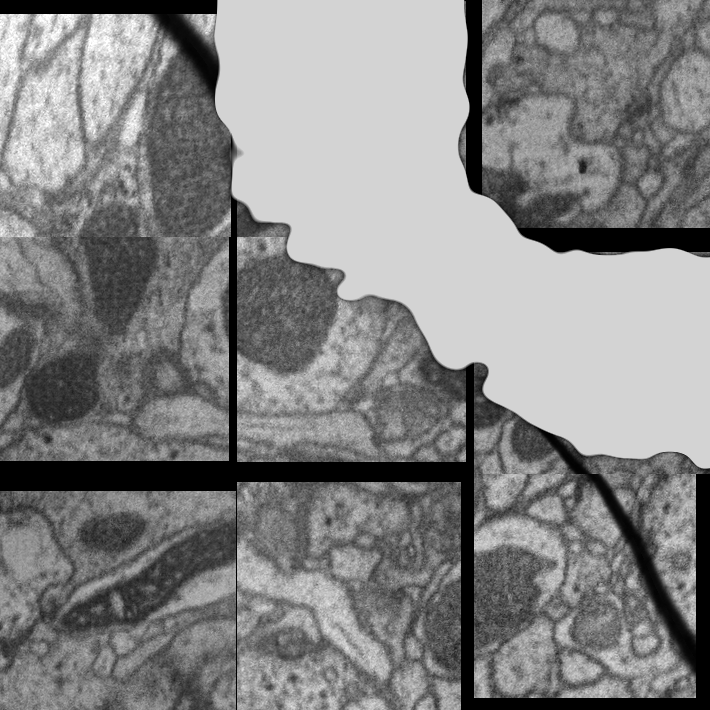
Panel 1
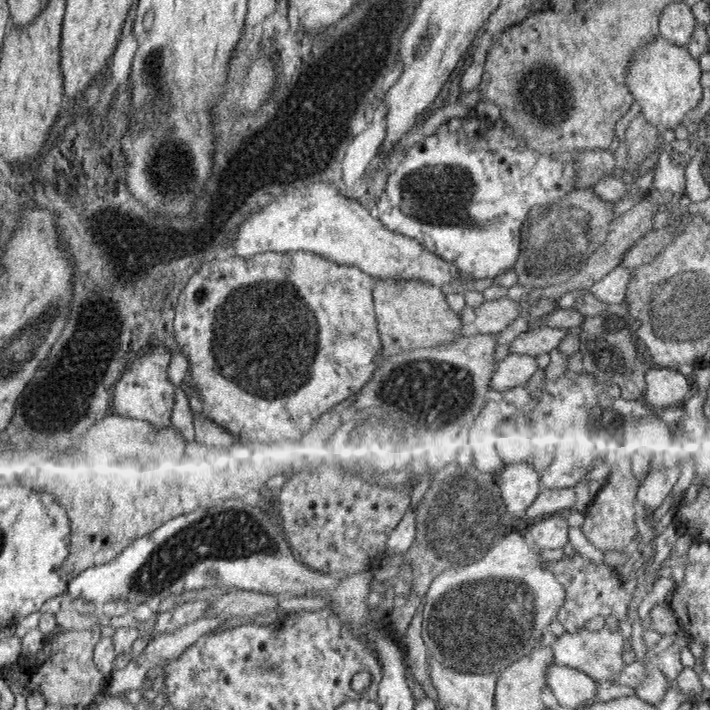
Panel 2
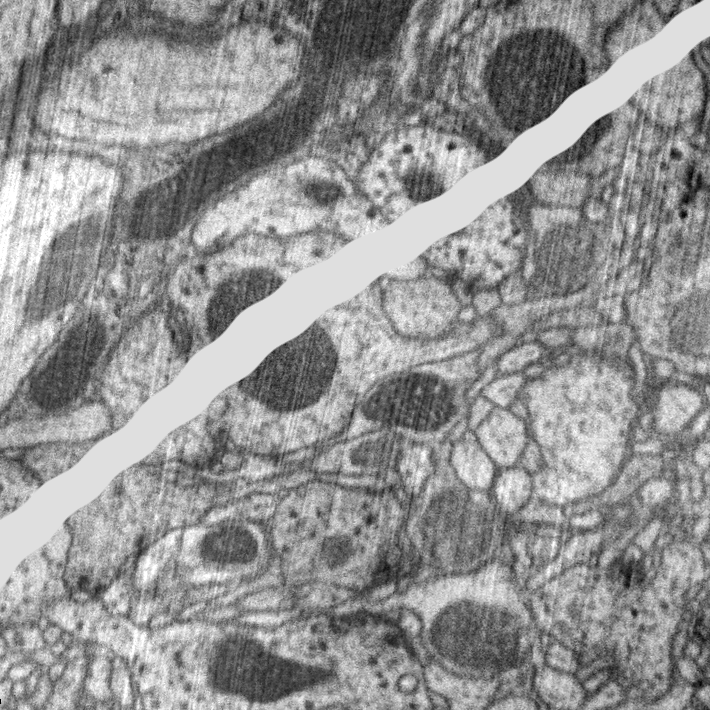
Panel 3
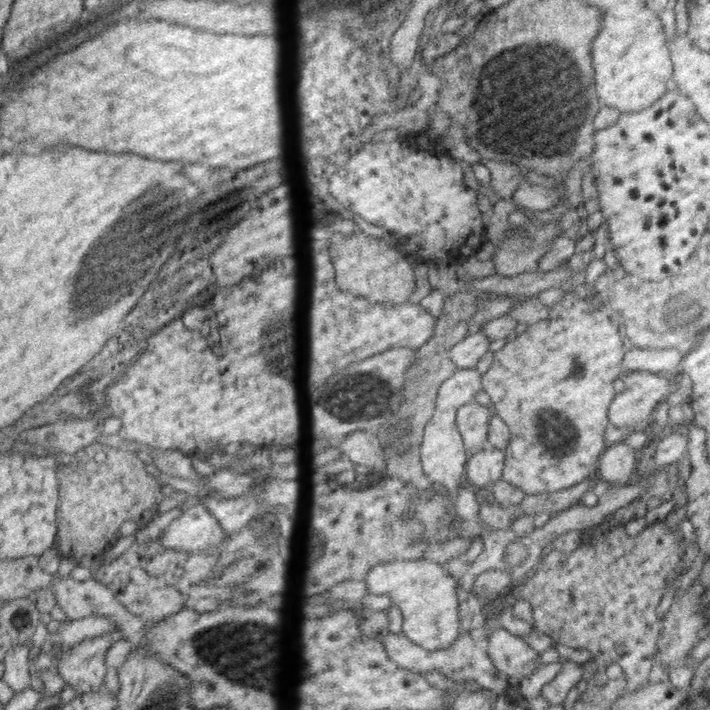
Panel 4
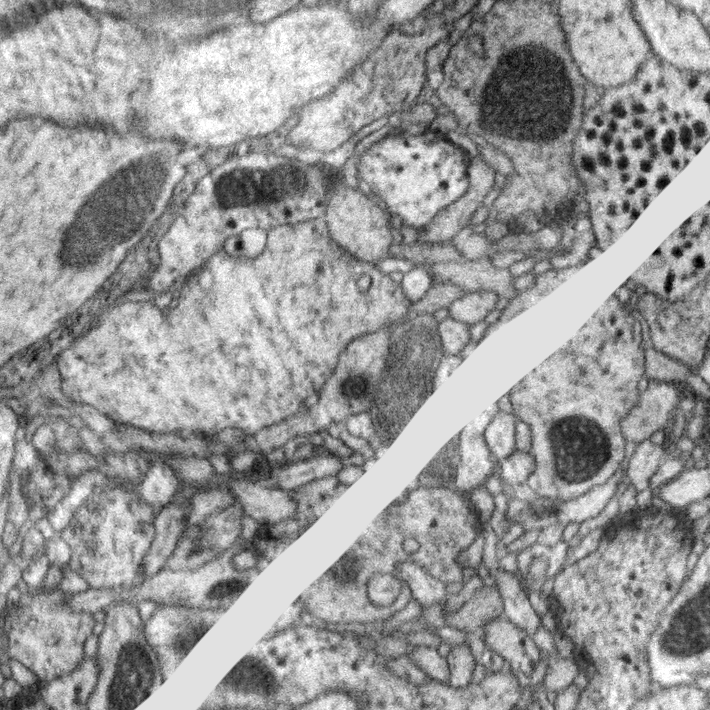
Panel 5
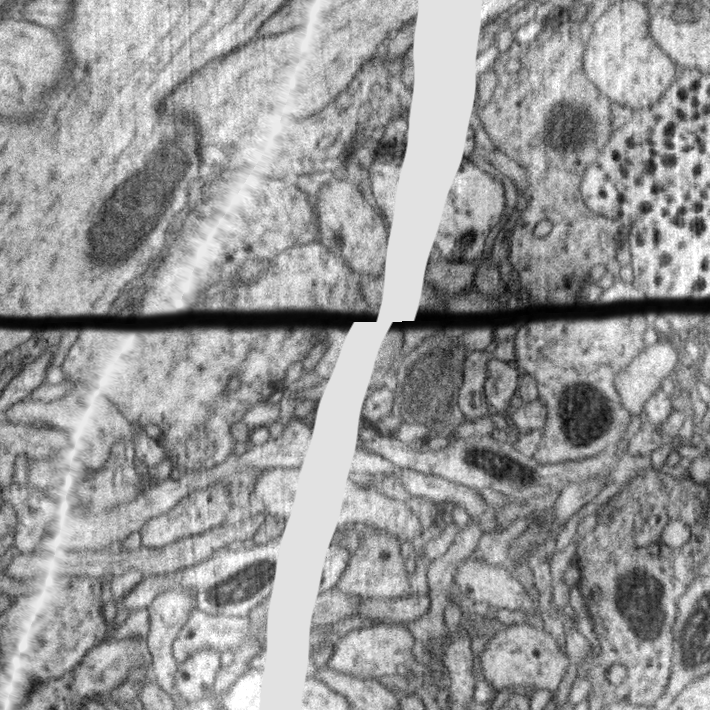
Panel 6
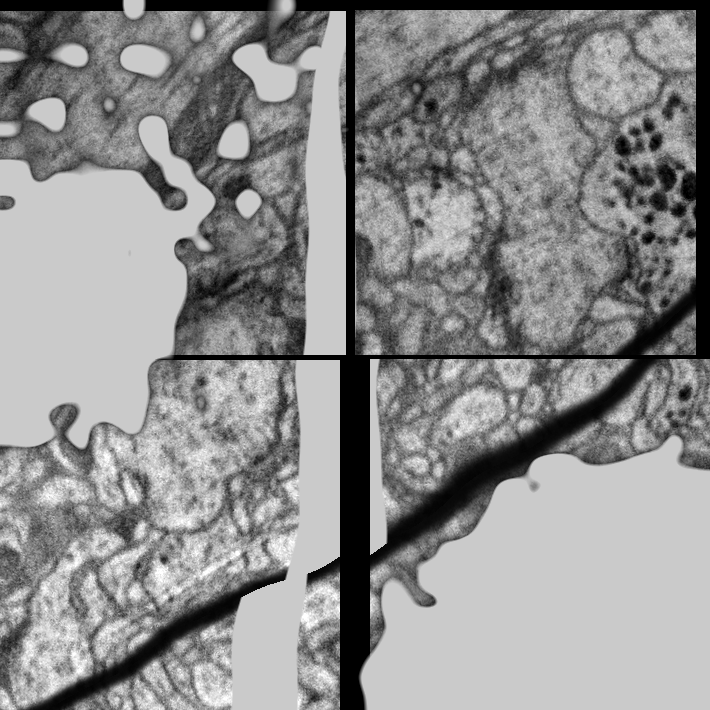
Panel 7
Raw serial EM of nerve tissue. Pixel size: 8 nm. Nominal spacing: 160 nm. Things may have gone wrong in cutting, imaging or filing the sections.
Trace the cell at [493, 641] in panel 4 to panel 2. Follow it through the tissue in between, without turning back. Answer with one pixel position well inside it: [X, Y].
[573, 688]

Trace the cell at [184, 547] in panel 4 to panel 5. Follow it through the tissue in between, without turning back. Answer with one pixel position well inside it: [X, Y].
[157, 489]

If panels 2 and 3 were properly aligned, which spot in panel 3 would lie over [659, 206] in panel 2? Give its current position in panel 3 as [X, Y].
[680, 220]

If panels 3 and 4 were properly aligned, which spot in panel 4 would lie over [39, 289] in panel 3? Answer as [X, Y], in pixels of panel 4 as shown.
[69, 305]

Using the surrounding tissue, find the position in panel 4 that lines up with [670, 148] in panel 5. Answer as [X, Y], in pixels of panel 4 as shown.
[676, 164]

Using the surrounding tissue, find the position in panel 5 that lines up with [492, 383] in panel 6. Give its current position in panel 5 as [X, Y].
[489, 425]

